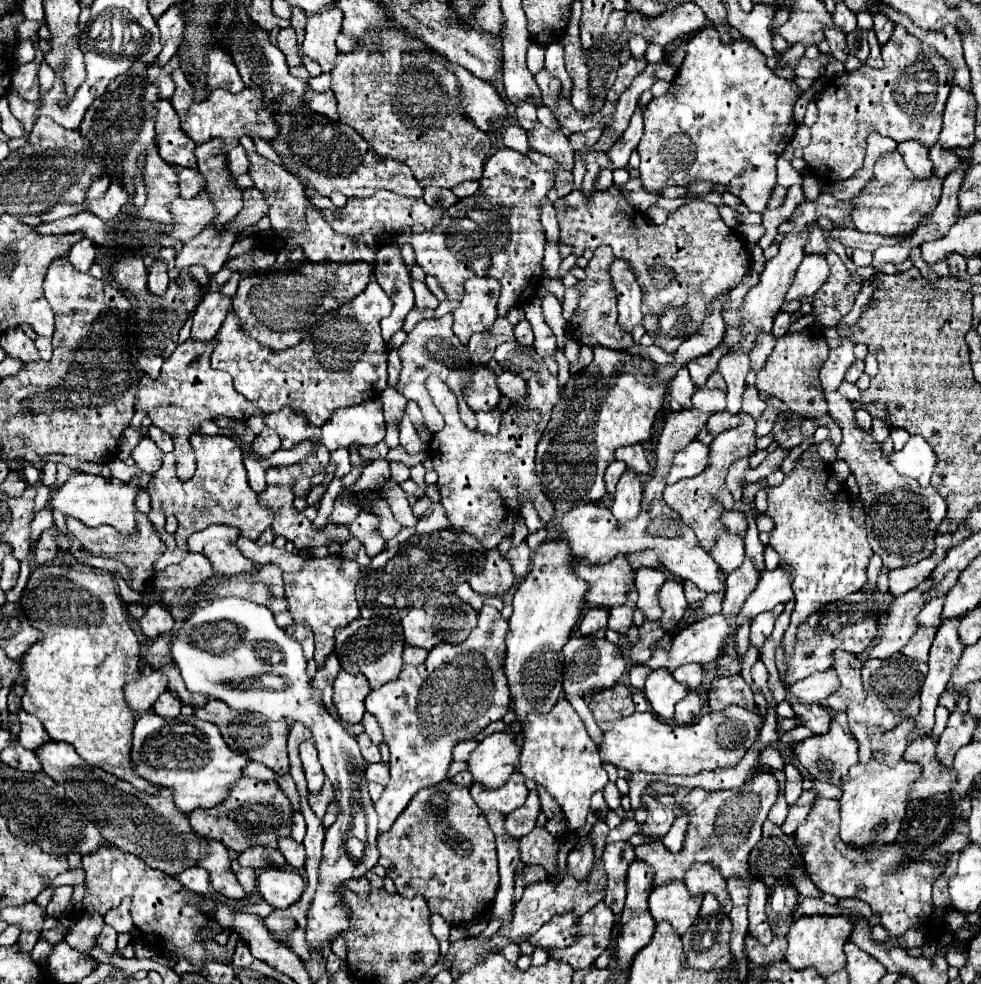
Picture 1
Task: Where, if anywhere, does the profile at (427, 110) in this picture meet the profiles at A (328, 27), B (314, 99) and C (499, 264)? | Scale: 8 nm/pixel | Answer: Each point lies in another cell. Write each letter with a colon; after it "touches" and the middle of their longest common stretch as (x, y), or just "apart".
A: touches (335, 62)
B: touches (336, 103)
C: touches (484, 164)

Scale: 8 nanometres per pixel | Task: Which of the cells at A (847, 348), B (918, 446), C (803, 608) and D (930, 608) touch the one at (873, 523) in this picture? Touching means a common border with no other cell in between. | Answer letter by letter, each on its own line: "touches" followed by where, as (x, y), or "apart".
A: touches (827, 387)
B: touches (904, 476)
C: touches (867, 539)
D: apart

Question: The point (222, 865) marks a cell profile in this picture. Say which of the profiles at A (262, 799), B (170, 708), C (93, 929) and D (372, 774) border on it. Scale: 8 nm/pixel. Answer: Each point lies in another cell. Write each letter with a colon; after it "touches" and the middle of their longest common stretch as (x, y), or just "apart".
A: touches (222, 843)
B: apart
C: apart
D: apart

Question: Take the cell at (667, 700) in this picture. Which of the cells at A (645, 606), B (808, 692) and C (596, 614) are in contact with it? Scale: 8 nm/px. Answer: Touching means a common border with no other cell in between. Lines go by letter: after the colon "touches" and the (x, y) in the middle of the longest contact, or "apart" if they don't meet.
A: apart
B: apart
C: apart

